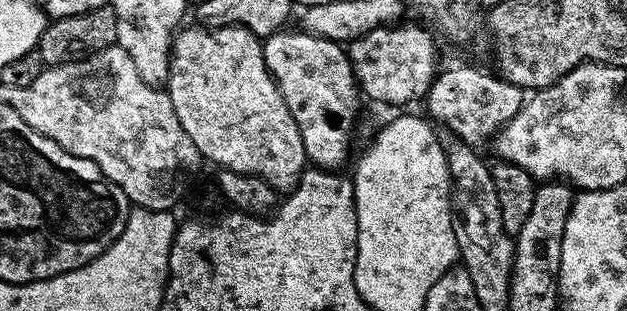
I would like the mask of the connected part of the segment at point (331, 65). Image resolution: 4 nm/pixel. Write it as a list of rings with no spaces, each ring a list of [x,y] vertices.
[[[283,28],[263,41],[264,60],[280,96],[284,96],[284,104],[288,104],[288,112],[292,112],[292,120],[296,120],[296,128],[300,128],[300,140],[304,140],[307,159],[319,170],[334,170],[341,167],[338,165],[350,154],[350,129],[358,118],[360,91],[354,79],[350,55],[343,43],[307,34],[298,28],[290,29]]]

